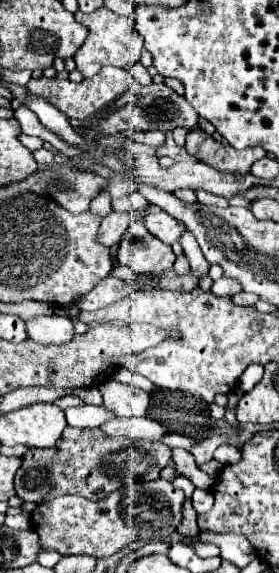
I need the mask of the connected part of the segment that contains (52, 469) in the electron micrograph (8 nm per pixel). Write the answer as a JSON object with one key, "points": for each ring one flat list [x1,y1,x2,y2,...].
{"points":[[68,426,54,448,26,450,22,466,16,472,16,494,24,502,44,502,62,494,78,494,88,500,102,500,124,484,158,480,162,468,170,462,172,450,166,444,138,440,138,438,112,438,100,428,72,428]]}

